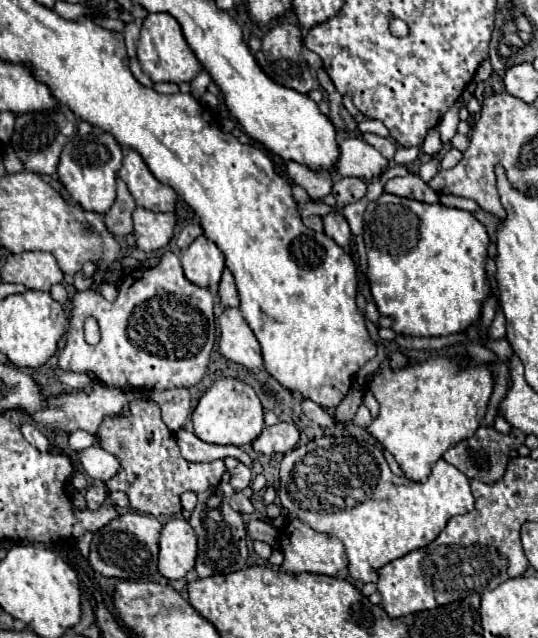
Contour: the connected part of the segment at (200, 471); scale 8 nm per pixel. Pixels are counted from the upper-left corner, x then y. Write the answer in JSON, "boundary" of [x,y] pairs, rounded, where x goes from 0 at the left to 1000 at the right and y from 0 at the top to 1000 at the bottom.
{"boundary":[[[249,629],[227,654],[193,657],[178,679],[182,697],[208,710],[223,723],[223,738],[193,760],[204,770],[230,770],[242,782],[242,795],[264,804],[331,807],[335,776],[346,770],[375,773],[387,763],[401,763],[420,738],[413,723],[353,726],[335,713],[327,682],[297,657],[297,638],[286,629]]]}

